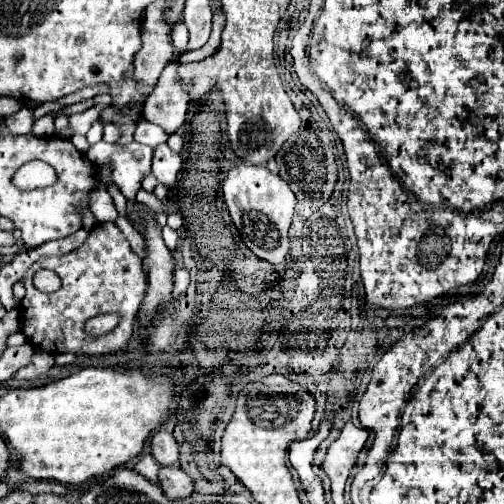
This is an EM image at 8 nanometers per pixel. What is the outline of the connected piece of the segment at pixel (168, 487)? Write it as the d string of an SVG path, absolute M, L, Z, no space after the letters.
M160 468L160 486L170 500L188 498L194 492L192 478L182 468Z

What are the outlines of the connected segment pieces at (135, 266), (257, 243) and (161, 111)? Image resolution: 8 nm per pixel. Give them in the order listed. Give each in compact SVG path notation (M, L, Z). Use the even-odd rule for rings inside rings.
M102 222L90 230L88 240L78 250L64 256L44 256L34 262L24 274L22 284L26 288L26 296L20 304L22 332L34 348L52 354L108 354L126 348L132 336L134 314L138 314L140 302L148 288L148 278L142 270L140 258L134 256L118 226L114 222ZM40 268L48 268L62 278L62 288L58 292L42 294L34 288L32 274ZM108 312L118 312L122 316L114 332L96 340L88 338L84 334L86 320Z
M240 164L228 172L222 190L224 190L224 202L230 210L230 216L244 244L258 258L270 264L280 264L290 248L288 228L292 224L292 214L296 204L296 196L290 190L290 186L280 176L274 176L266 166Z
M172 62L164 68L160 82L144 106L144 120L160 126L166 134L174 134L184 124L188 94L178 80L178 64Z

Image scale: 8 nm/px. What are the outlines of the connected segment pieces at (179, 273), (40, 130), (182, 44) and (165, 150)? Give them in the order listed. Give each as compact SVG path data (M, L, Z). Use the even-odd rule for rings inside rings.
M184 268L176 270L174 272L174 290L172 290L172 296L178 298L188 288L188 282L190 282L190 274Z
M46 114L46 116L38 118L38 120L34 122L32 132L34 132L38 138L40 138L40 136L44 136L44 138L52 136L52 132L54 132L54 118L52 118L50 114Z
M178 22L178 24L174 24L174 28L172 28L172 44L174 44L174 48L178 50L178 52L184 52L186 50L186 44L188 44L188 28L186 28L186 24L184 22Z
M160 144L154 148L152 154L152 174L158 178L158 182L172 186L176 184L176 176L182 168L182 158L172 152L166 144Z

